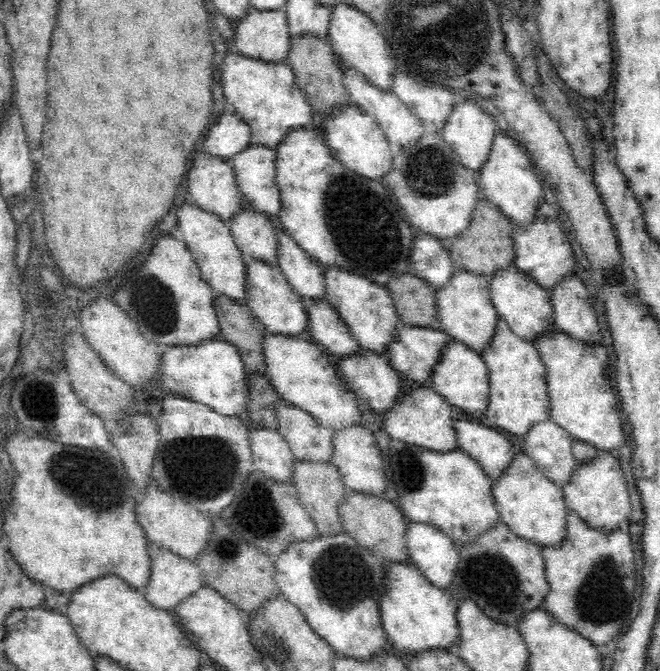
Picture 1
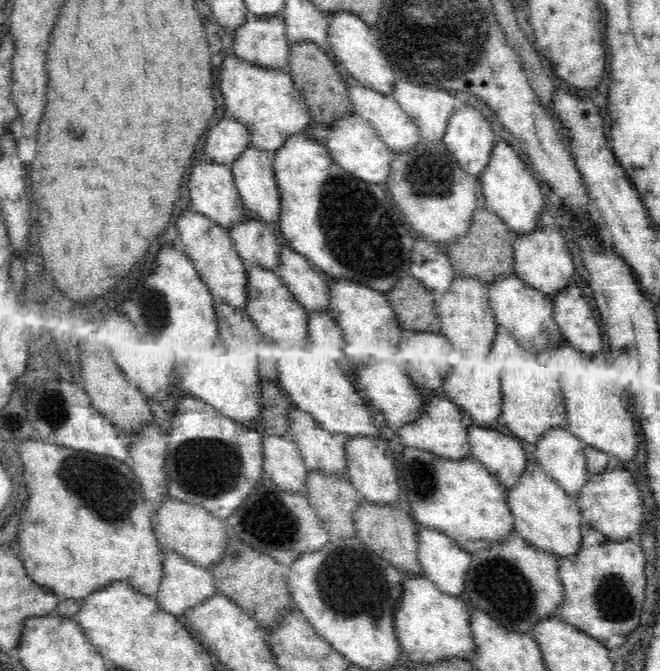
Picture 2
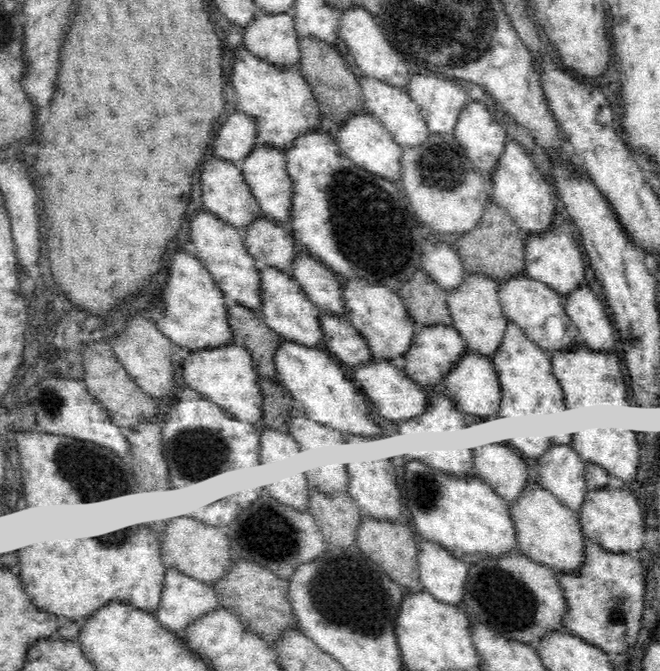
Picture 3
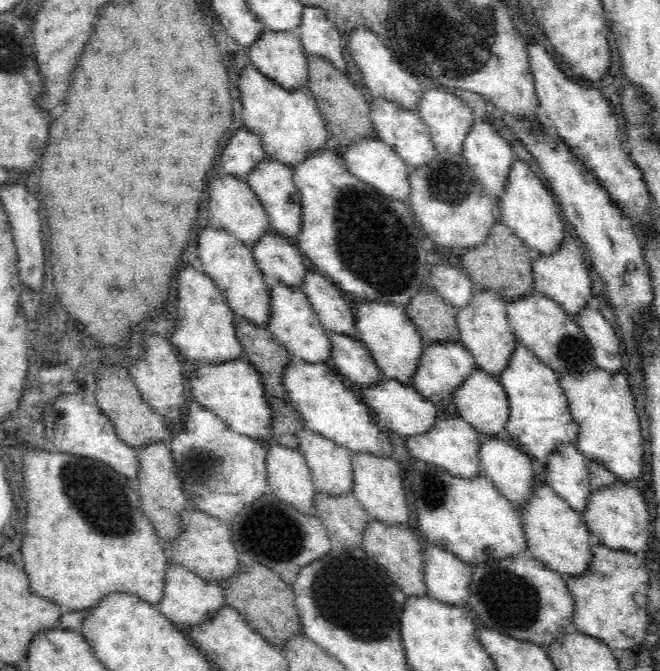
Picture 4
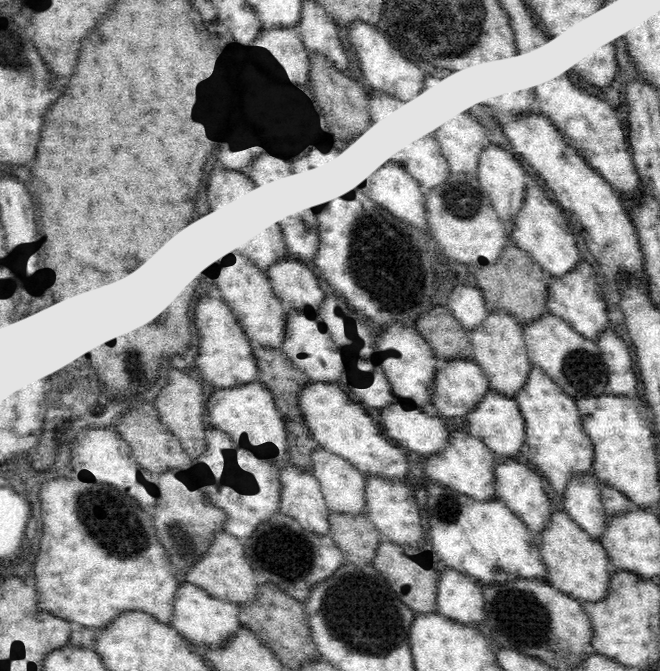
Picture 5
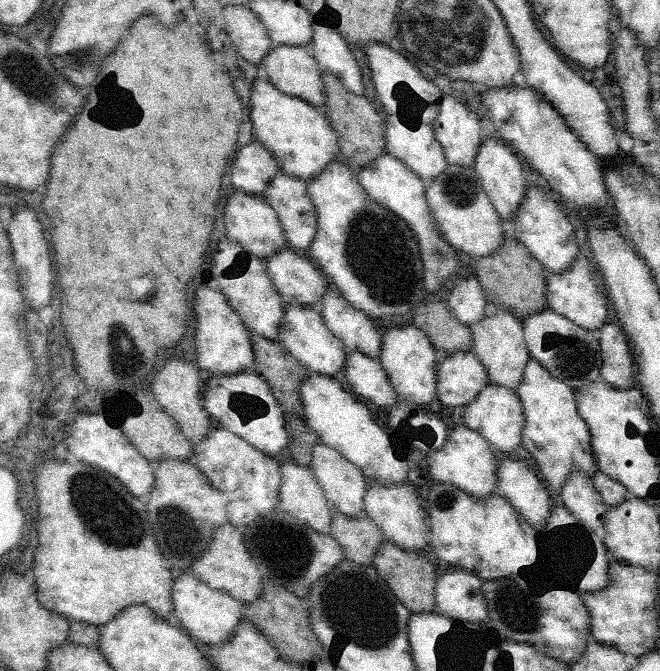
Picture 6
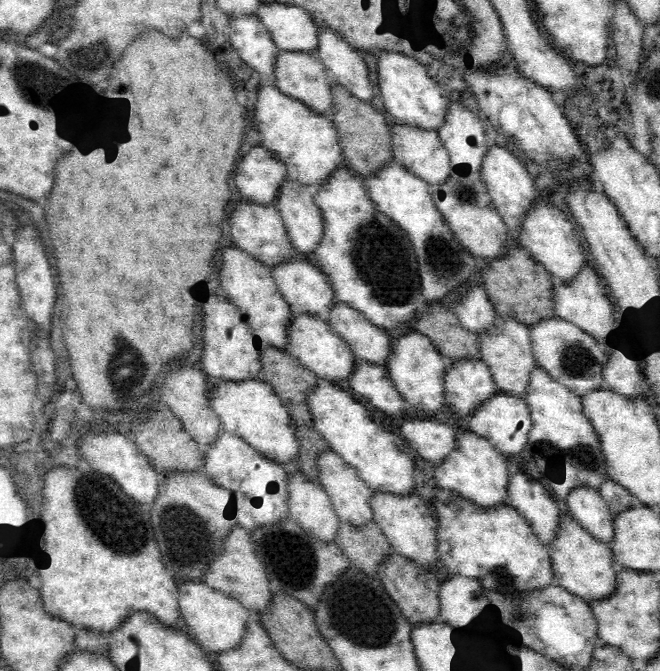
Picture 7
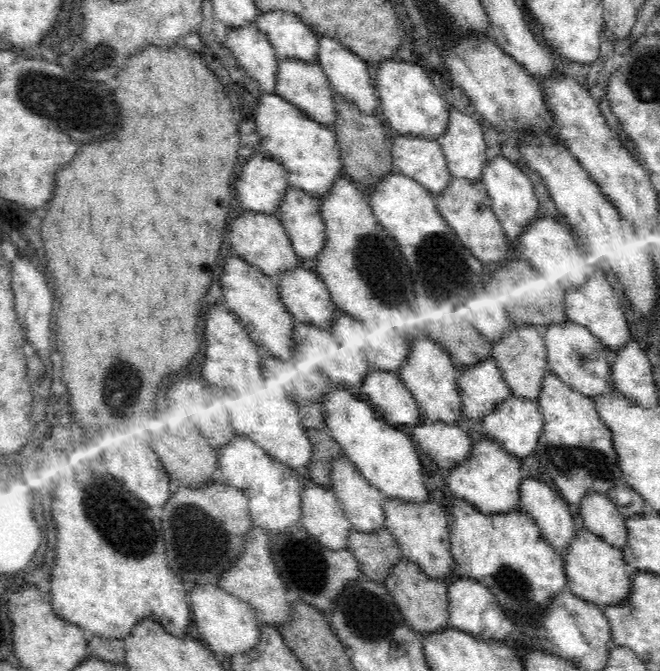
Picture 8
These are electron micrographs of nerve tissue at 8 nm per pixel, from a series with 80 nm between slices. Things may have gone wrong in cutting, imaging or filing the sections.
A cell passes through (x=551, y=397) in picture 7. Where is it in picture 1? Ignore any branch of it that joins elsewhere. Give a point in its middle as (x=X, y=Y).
(x=518, y=386)

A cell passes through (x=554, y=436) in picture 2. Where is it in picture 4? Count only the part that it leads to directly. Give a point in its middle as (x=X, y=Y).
(x=566, y=468)

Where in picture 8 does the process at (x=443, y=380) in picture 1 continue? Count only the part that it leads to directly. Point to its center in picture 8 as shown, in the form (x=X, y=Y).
(x=515, y=423)

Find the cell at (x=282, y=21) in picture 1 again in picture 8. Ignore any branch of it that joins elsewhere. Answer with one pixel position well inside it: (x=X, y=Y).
(x=302, y=83)

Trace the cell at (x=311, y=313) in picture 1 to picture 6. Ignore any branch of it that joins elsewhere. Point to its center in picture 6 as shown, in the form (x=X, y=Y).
(x=366, y=376)

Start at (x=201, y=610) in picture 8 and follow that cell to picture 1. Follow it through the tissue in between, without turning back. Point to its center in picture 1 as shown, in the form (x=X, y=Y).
(x=172, y=578)

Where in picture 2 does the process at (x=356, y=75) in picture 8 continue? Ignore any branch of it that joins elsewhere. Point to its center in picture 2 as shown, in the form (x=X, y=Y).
(x=304, y=22)

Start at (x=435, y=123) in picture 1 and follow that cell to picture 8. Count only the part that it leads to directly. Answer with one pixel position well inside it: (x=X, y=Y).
(x=462, y=141)

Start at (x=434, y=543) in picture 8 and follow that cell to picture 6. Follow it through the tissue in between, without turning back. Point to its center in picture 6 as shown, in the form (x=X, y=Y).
(x=392, y=505)

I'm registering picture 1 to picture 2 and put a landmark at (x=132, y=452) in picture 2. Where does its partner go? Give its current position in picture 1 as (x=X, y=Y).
(x=126, y=451)

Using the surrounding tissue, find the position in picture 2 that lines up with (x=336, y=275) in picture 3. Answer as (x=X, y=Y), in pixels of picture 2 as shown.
(x=331, y=284)

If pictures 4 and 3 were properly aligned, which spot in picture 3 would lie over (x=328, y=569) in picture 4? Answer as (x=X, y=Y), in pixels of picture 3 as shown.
(x=329, y=574)

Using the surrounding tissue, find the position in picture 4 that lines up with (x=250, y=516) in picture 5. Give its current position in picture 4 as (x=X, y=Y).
(x=242, y=502)

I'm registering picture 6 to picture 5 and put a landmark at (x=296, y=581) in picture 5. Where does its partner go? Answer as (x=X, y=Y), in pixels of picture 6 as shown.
(x=289, y=569)

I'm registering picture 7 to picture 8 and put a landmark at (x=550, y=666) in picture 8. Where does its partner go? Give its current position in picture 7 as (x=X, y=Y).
(x=544, y=668)

